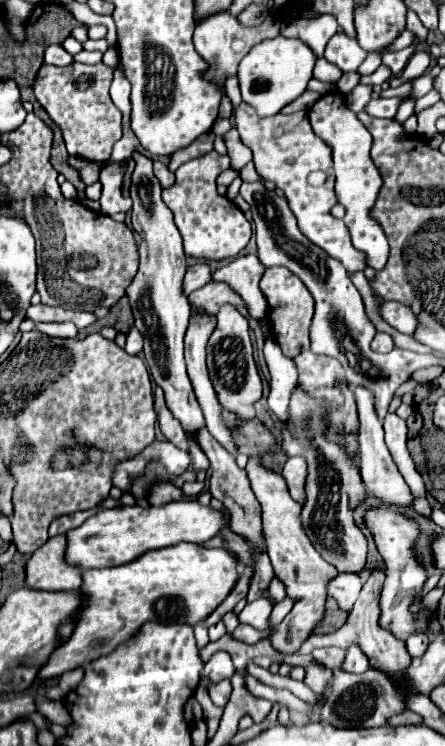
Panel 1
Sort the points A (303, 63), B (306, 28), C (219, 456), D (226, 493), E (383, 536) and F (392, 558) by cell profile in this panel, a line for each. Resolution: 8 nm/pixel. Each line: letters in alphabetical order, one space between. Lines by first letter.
A
B
C D
E F

